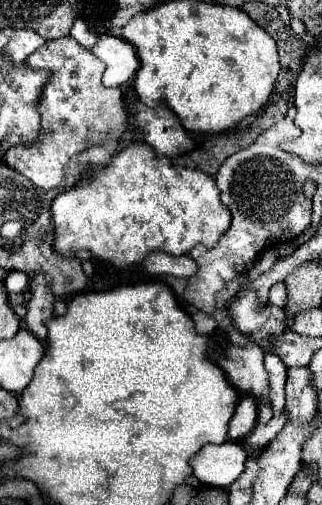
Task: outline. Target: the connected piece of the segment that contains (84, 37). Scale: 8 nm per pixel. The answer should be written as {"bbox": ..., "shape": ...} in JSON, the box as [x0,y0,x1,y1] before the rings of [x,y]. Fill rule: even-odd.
{"bbox":[71,18,97,48],"shape":[[[81,18],[75,20],[75,24],[73,24],[73,28],[71,28],[71,36],[73,36],[81,46],[85,46],[85,48],[93,48],[95,42],[97,42],[97,34],[93,34]]]}

